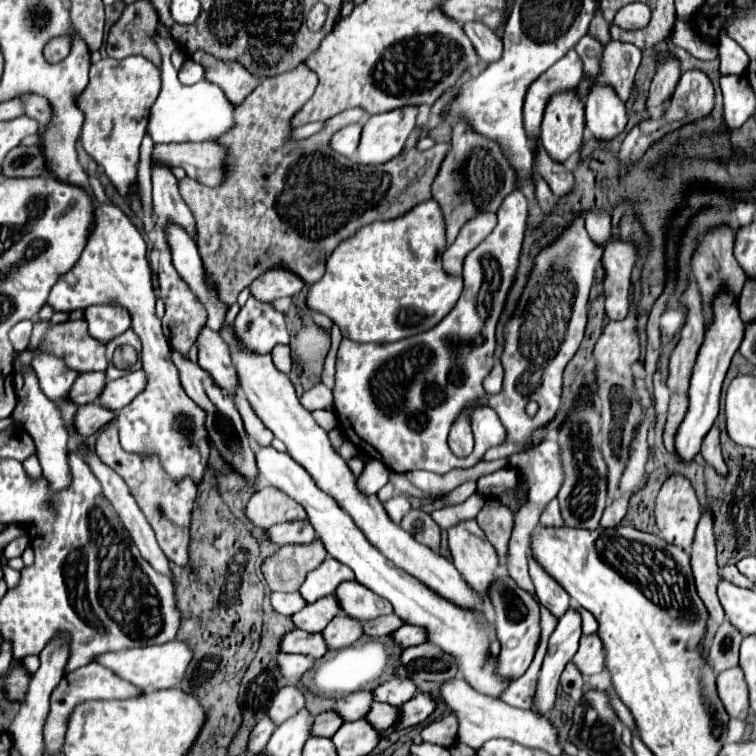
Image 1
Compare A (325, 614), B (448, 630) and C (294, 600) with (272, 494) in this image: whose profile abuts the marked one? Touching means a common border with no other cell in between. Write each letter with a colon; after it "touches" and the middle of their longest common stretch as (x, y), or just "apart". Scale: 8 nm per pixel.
A: apart
B: touches (289, 496)
C: apart

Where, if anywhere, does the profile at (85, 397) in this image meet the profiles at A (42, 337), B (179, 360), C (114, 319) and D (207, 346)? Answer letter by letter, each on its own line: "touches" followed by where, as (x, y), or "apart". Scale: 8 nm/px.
A: touches (92, 370)
B: apart
C: apart
D: apart

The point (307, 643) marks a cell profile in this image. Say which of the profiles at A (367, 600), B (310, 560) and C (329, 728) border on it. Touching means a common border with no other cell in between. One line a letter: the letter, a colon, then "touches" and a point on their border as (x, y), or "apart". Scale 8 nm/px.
A: apart
B: apart
C: apart

